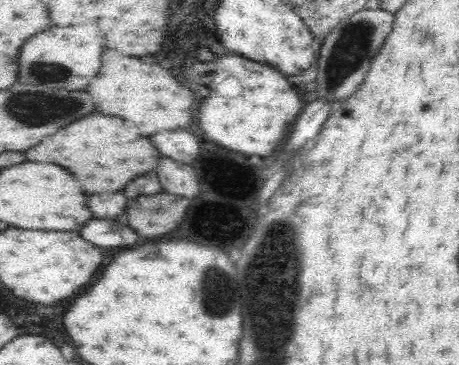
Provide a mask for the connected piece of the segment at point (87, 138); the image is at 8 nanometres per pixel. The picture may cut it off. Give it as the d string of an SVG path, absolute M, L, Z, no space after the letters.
M86 115L78 121L72 121L72 125L42 137L40 143L22 151L22 157L36 163L64 165L62 169L68 169L68 173L76 177L82 193L110 193L122 191L132 177L152 171L158 159L158 151L138 133L130 121L108 115Z

